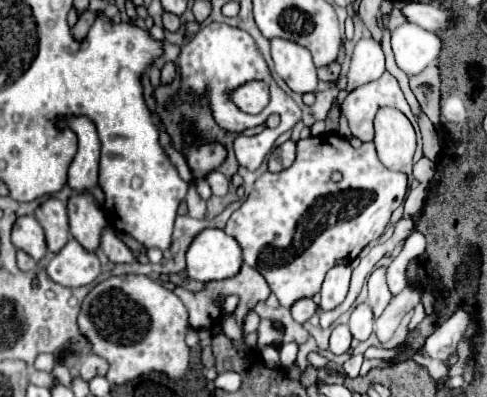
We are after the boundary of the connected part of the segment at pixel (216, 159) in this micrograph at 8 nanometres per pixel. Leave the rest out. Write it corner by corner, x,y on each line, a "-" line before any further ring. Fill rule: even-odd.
209,143
209,145
201,145
201,147
191,147
185,149
185,157
189,163
189,169
193,171
193,175
197,177
197,191
203,199
211,197
211,187
205,181
205,173
213,171
215,167
219,167
225,159
225,149
219,143

